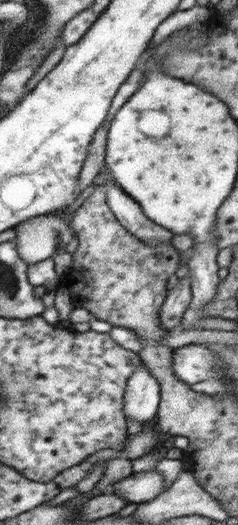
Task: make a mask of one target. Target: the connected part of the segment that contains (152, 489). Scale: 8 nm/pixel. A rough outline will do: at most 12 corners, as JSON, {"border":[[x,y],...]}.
{"border":[[158,471],[132,472],[113,483],[112,495],[141,504],[159,496]]}

